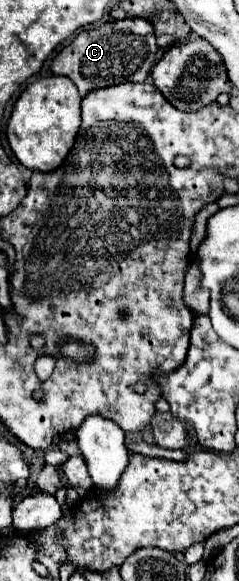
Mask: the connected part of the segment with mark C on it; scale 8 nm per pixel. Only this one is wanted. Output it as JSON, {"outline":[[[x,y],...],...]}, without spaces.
{"outline":[[[139,17],[109,21],[97,29],[79,33],[75,41],[53,59],[51,71],[53,75],[69,77],[77,85],[81,97],[85,97],[89,91],[99,87],[113,87],[127,81],[143,83],[155,63],[155,55],[157,45],[151,23]]]}

